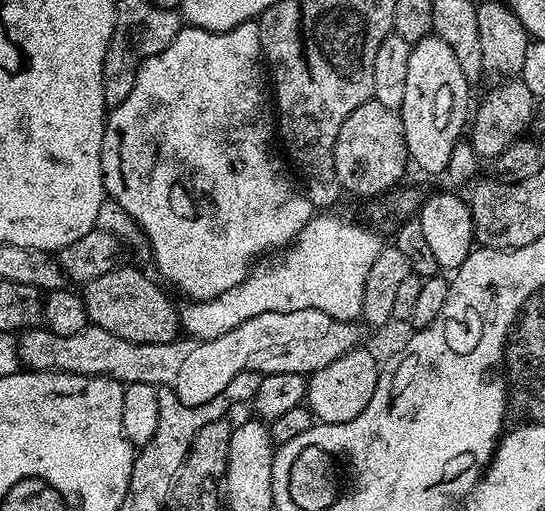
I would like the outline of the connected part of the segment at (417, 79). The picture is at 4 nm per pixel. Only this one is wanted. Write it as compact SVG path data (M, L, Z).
M436 35L425 36L420 42L413 44L410 50L410 57L408 58L408 79L406 89L404 90L404 102L400 109L402 117L402 125L404 126L404 142L406 143L406 155L409 163L414 164L422 172L438 172L438 174L445 173L448 166L448 157L452 154L452 146L456 146L456 142L463 139L464 133L468 128L468 117L472 112L472 100L470 104L470 88L472 88L471 81L464 78L464 70L460 70L460 61L457 60L456 54L452 54L452 49L448 46L448 42L444 42Z

